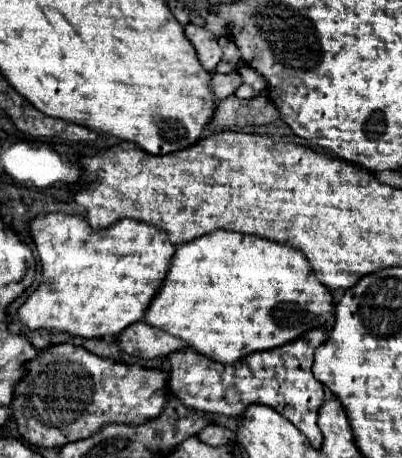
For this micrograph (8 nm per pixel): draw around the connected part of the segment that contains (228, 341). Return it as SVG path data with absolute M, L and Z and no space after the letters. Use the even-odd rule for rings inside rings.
M212 231L176 249L166 281L146 311L146 323L166 329L218 363L234 363L254 351L268 351L292 343L294 337L310 329L324 327L330 331L334 327L334 297L314 277L312 265L302 251L258 235Z

